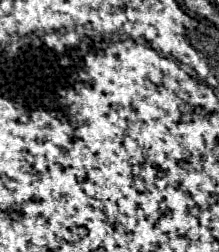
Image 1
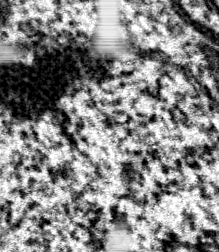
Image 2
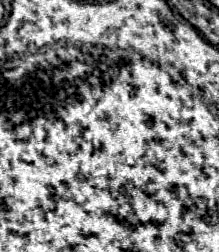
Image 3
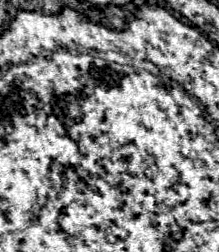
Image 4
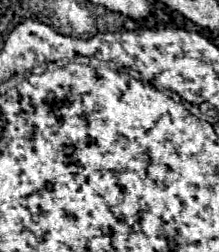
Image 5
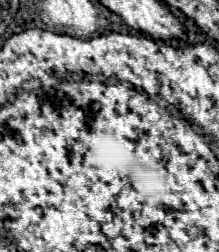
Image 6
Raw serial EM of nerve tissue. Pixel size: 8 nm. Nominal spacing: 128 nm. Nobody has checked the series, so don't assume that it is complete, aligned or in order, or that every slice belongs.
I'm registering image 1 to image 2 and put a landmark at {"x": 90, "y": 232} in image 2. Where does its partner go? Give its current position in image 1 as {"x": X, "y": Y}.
{"x": 91, "y": 231}

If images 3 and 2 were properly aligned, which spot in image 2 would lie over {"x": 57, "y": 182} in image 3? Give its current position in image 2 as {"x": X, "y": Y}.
{"x": 58, "y": 182}

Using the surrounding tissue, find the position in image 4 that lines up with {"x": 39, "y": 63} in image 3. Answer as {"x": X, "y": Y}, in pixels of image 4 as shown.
{"x": 39, "y": 62}

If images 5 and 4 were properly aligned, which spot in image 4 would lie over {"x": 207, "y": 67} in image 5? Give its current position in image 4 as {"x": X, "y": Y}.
{"x": 204, "y": 64}

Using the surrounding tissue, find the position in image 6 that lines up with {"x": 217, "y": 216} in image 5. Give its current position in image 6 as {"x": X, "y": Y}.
{"x": 215, "y": 216}

